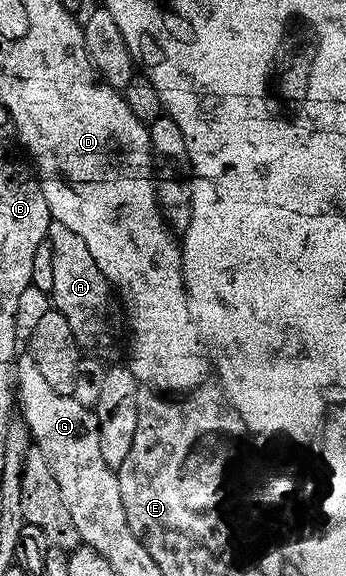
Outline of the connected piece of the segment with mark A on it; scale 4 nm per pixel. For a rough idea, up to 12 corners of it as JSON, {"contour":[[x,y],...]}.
{"contour":[[52,221],[54,310],[111,361],[125,316],[89,245]]}

